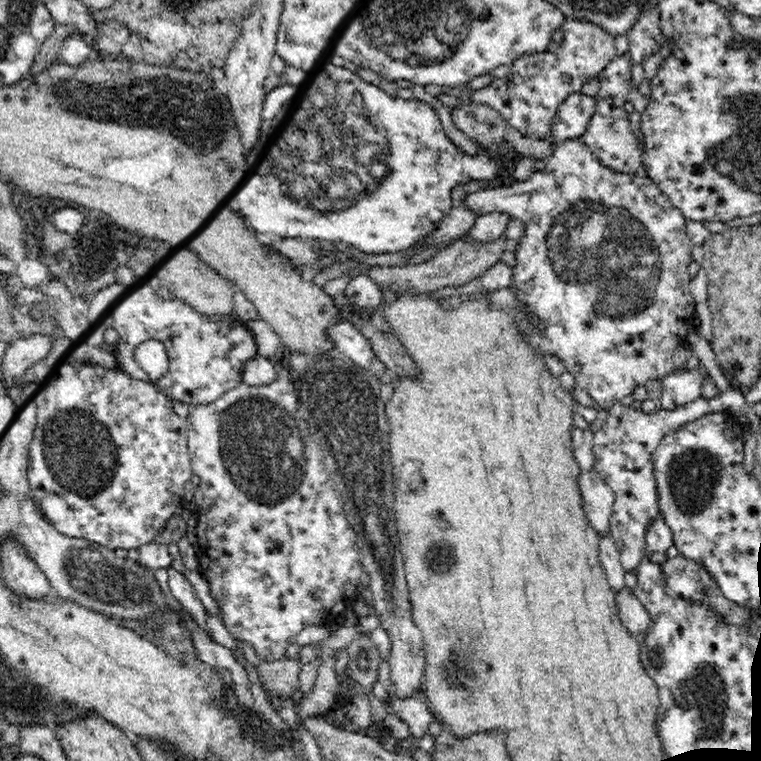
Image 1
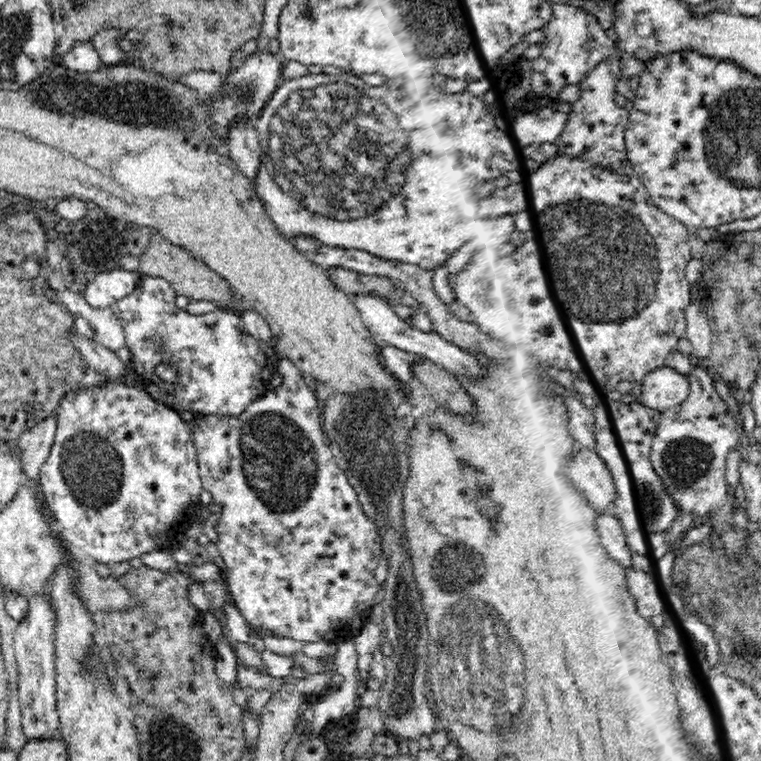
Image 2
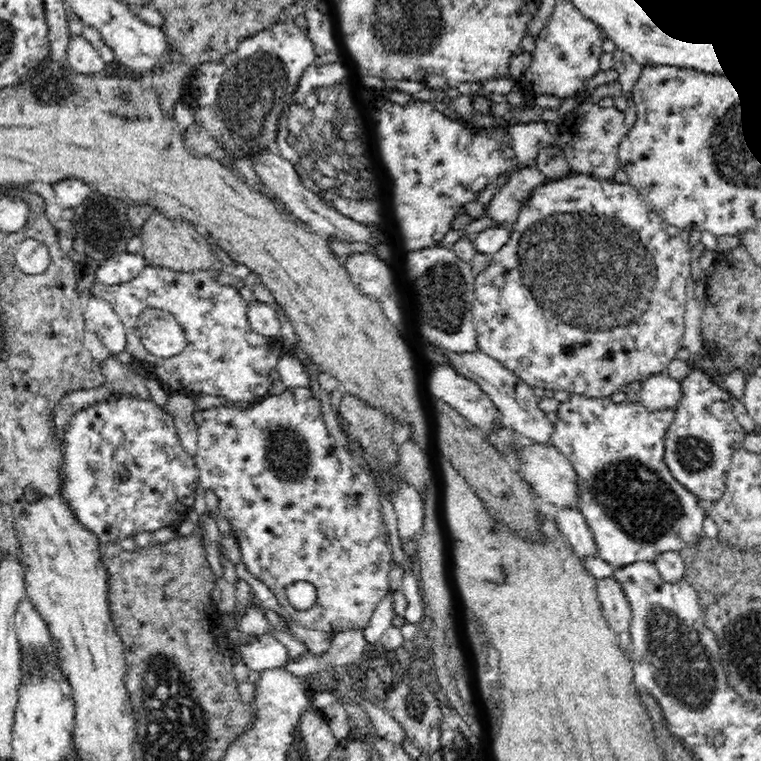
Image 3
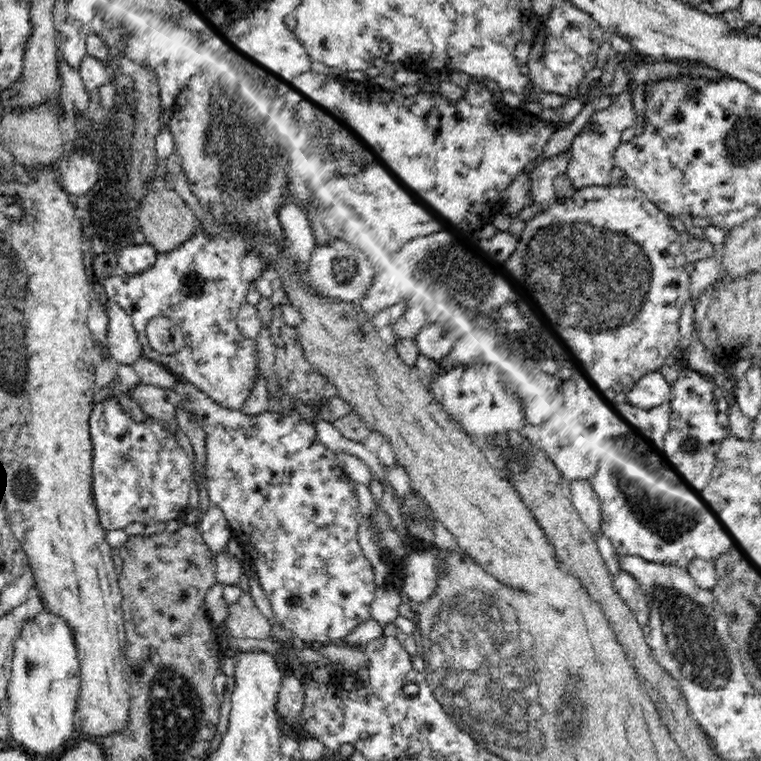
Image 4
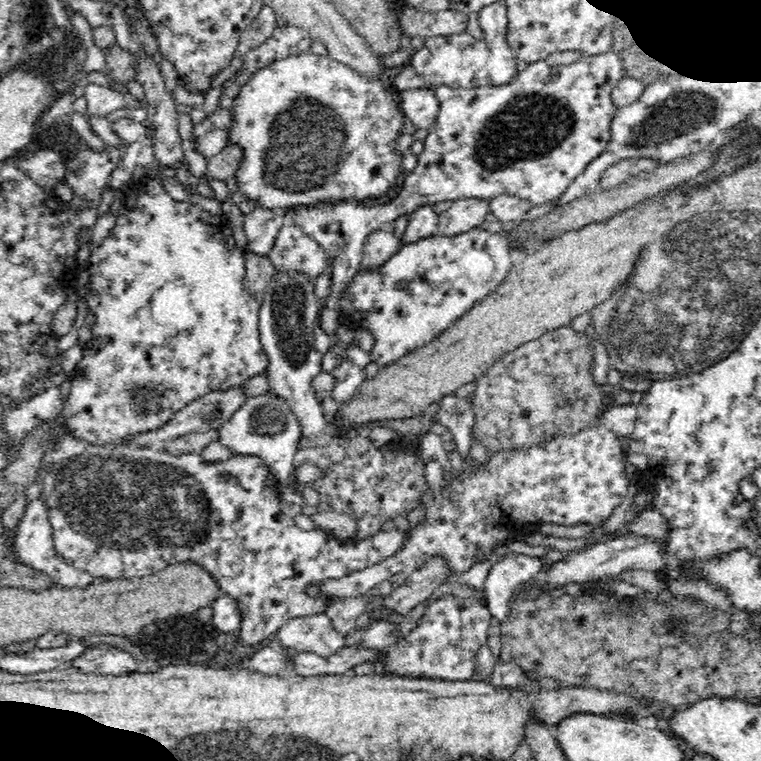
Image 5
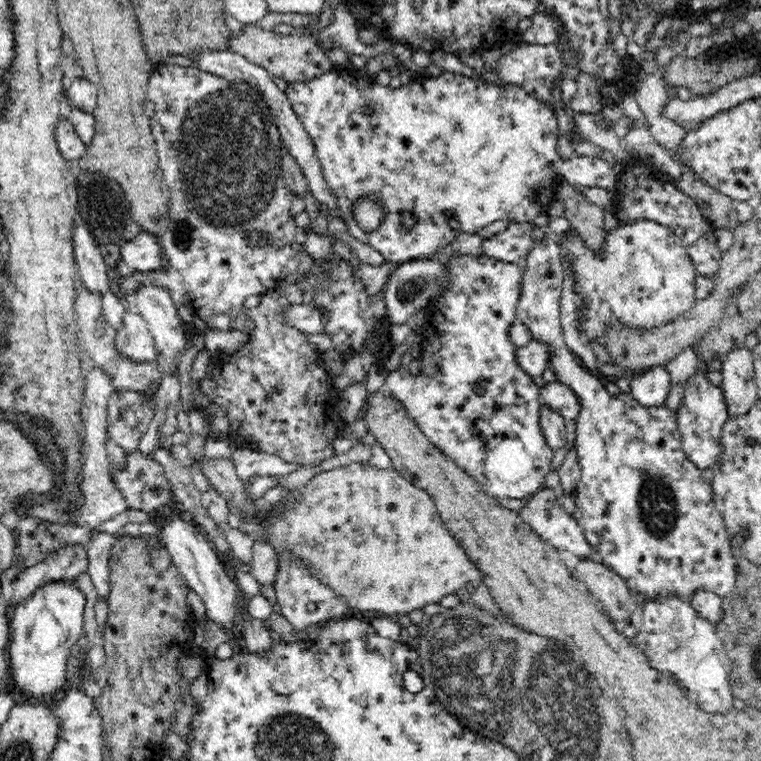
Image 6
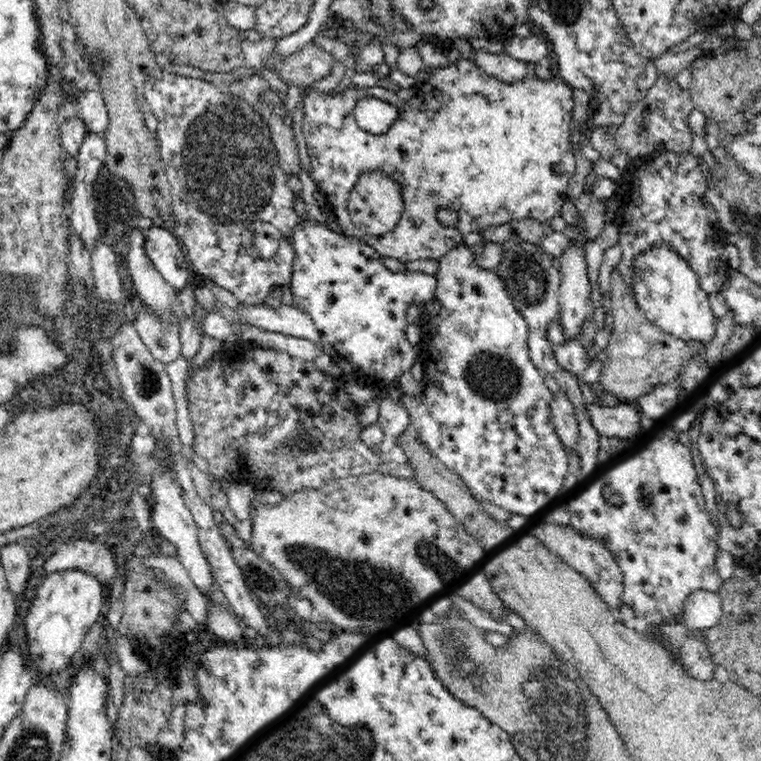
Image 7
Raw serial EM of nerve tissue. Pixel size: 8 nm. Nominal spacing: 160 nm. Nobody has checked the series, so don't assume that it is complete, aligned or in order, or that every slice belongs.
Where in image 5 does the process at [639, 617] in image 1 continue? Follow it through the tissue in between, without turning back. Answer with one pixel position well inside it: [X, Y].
[617, 173]

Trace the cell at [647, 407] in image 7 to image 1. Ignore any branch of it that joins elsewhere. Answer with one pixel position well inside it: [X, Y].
[677, 390]

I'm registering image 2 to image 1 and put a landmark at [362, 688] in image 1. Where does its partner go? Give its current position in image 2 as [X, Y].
[373, 697]

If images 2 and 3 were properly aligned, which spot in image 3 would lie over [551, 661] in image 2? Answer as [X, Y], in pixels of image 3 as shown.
[518, 661]

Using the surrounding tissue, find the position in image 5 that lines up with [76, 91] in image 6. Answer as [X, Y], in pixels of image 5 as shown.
[57, 648]

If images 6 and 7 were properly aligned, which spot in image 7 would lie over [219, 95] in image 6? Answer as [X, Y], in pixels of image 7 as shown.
[221, 97]

